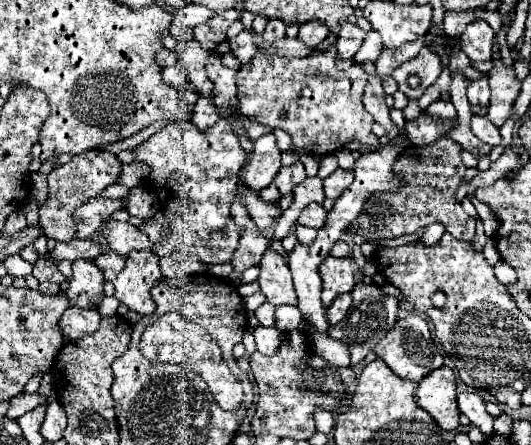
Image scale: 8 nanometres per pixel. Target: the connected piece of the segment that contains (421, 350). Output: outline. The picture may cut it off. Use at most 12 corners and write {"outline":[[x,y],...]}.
{"outline":[[407,316],[373,348],[399,378],[443,366],[429,326]]}

